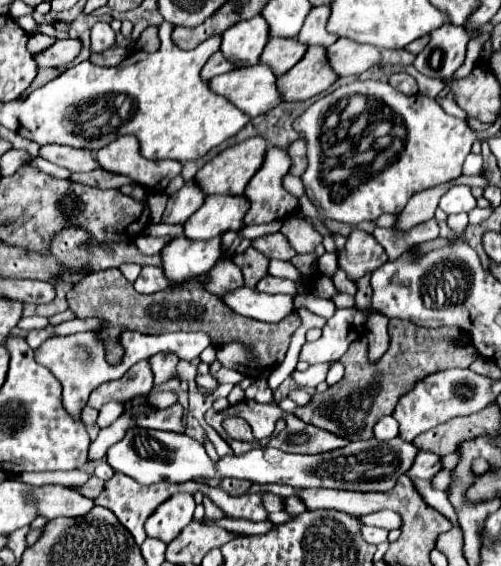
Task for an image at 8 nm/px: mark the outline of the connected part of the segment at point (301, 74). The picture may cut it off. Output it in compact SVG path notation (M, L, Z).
M309 47L303 59L285 75L277 77L283 101L305 101L329 89L337 75L327 63L323 47Z

